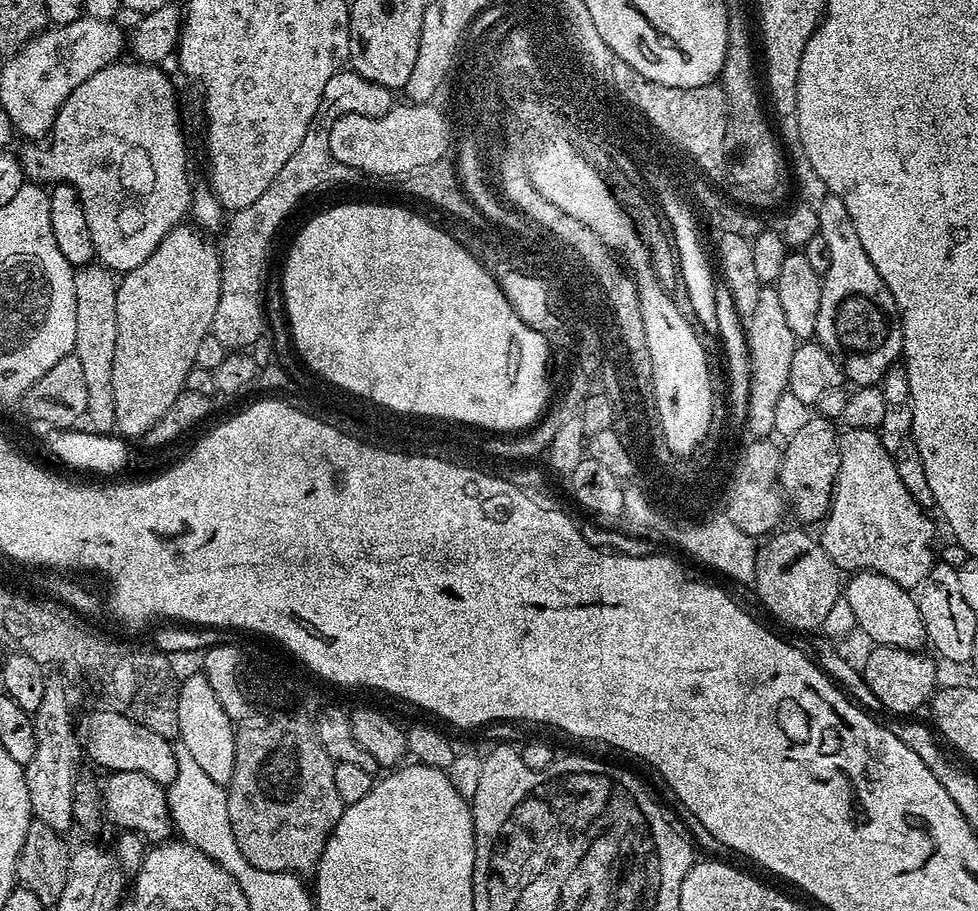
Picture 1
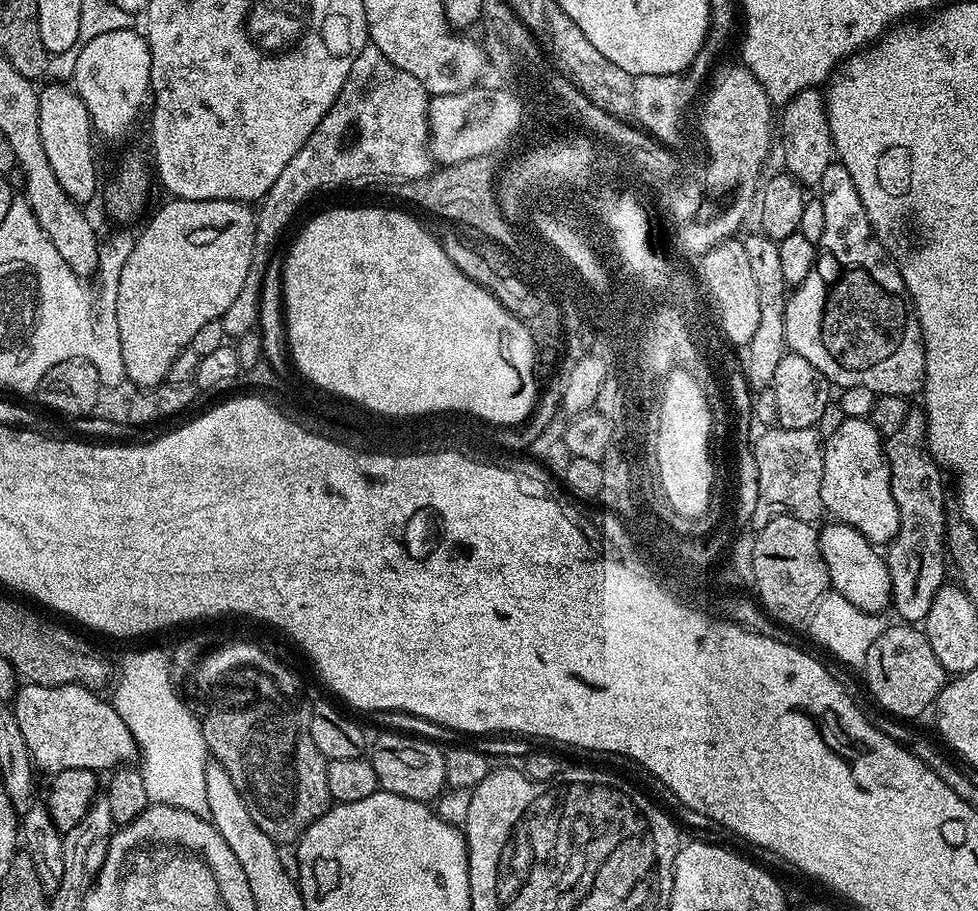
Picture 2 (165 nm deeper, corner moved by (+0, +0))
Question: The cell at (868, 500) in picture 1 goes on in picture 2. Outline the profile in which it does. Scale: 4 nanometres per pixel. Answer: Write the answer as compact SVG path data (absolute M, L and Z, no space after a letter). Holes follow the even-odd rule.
M845 418L823 441L824 465L822 466L822 506L833 521L852 526L873 544L887 546L898 534L898 506L894 502L894 494L890 486L890 466L884 453L884 440L874 430L871 419L849 420Z

